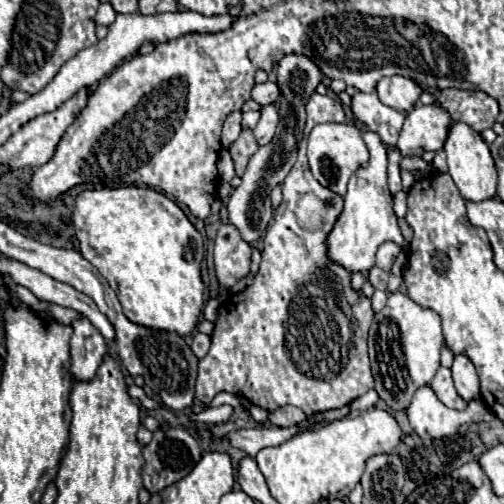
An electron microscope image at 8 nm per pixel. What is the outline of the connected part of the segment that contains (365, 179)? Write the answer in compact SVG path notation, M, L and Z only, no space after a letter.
M364 132L364 142L370 150L368 166L356 170L356 174L348 182L348 192L344 196L344 208L338 216L334 228L330 230L326 244L328 244L328 258L330 262L340 264L348 272L368 272L374 266L374 254L376 248L382 242L396 242L400 248L406 246L406 240L402 238L398 218L392 210L392 194L388 190L386 182L386 148L380 142L376 132Z

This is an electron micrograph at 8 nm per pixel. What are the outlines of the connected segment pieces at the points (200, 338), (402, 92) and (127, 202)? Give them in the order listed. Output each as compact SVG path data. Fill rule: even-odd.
M198 332L198 334L192 338L192 350L194 350L194 354L200 356L200 358L206 356L208 350L210 350L210 336Z
M388 76L388 78L378 80L376 94L382 104L392 106L400 112L408 112L408 110L412 110L418 96L422 94L422 88L416 86L416 82L412 82L410 78Z
M138 186L82 190L76 196L72 222L80 240L82 256L96 266L116 290L128 320L148 328L172 330L180 336L188 336L196 328L204 306L204 284L200 278L204 244L200 232L192 226L176 202L166 198L162 192Z

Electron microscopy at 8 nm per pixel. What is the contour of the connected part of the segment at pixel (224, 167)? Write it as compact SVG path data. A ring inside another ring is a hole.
M224 148L220 152L220 160L218 160L218 172L220 172L220 178L230 182L234 178L234 162L230 158L230 152Z

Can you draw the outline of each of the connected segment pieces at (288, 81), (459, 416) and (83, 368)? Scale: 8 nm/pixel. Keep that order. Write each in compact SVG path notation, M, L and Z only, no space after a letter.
M286 54L276 64L276 84L280 88L280 98L276 100L276 106L280 110L280 122L276 136L266 146L260 146L258 152L252 156L246 174L242 176L242 184L232 190L228 200L228 218L230 224L238 228L242 240L248 244L262 238L262 234L268 228L268 222L272 218L272 206L270 206L270 190L276 184L282 184L288 176L290 168L296 162L298 142L302 138L304 122L306 122L306 102L316 92L316 86L324 80L324 74L320 68L304 54Z
M430 386L416 390L416 398L412 400L412 406L408 406L406 414L410 426L422 440L442 440L468 430L474 422L496 418L480 398L472 400L464 410L448 408L436 398Z
M86 318L72 322L72 326L74 334L70 340L70 372L74 382L88 382L96 376L96 370L102 364L104 354L108 352L108 344L104 336Z

